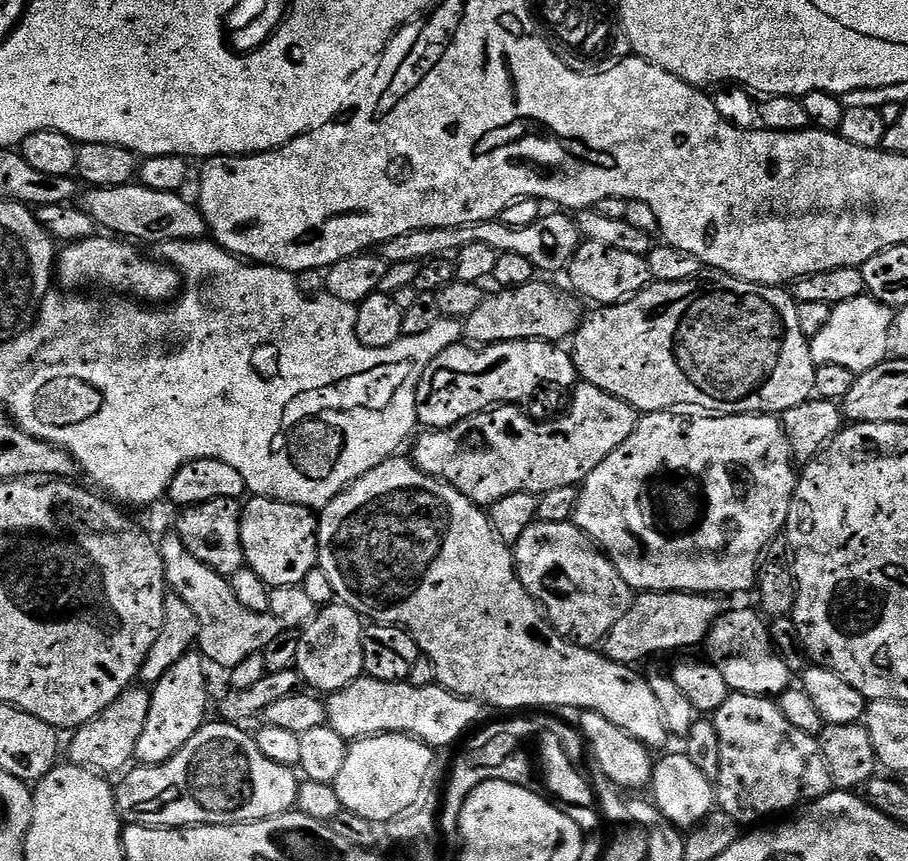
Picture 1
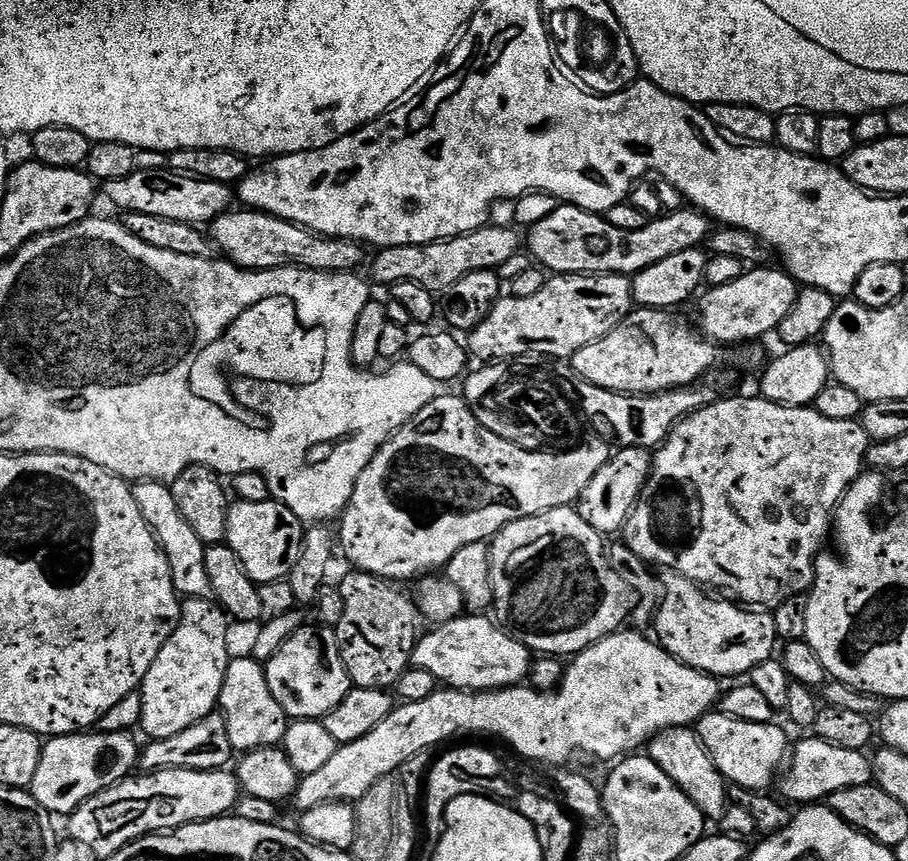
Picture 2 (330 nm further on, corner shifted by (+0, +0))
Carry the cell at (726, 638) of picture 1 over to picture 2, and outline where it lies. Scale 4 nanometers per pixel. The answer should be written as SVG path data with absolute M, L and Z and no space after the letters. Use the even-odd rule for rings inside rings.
M676 574L671 578L673 580L669 582L668 589L665 592L663 589L662 599L659 601L654 617L654 629L656 628L655 635L658 637L660 647L667 650L675 660L681 660L686 666L697 668L699 672L706 672L717 678L725 678L724 676L740 678L743 677L740 676L743 672L744 675L750 674L754 666L773 659L775 652L772 651L775 650L776 644L778 648L778 637L771 611L753 610L728 598L711 600L710 597L700 593L703 591L699 587L692 586L688 592L690 584L685 577Z

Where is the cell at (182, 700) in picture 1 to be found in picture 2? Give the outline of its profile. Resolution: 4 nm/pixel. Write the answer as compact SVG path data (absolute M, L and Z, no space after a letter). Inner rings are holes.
M211 599L183 601L179 626L166 646L162 646L158 658L154 658L154 666L150 666L138 689L142 698L142 718L138 728L145 732L148 740L174 738L174 734L182 734L182 730L194 726L194 722L217 711L230 659L228 624L230 620L224 609Z

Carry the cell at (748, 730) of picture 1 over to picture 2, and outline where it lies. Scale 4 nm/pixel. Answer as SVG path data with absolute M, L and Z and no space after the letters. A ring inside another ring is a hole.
M713 710L707 712L695 725L694 731L704 743L704 749L710 754L714 766L724 776L729 785L738 788L748 788L752 792L764 792L774 784L772 771L789 759L790 743L788 736L773 722L742 722L730 718L724 712ZM781 763L781 764L780 764ZM780 764L780 765L779 765Z

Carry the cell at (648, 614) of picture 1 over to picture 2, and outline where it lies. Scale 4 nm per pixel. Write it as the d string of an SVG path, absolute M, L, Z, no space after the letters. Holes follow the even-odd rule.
M461 614L454 620L446 620L435 625L433 632L428 632L416 641L412 652L411 667L430 670L441 685L452 690L466 692L495 692L498 688L515 688L523 685L532 669L533 653L517 640L511 632L505 630L495 619L484 614Z

